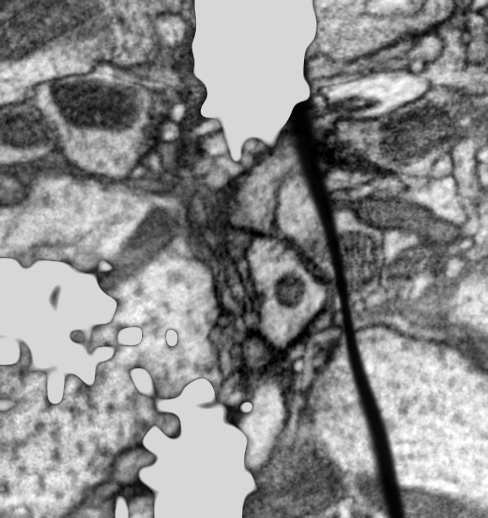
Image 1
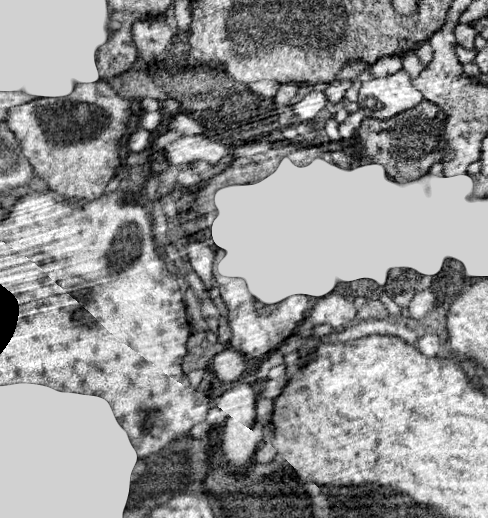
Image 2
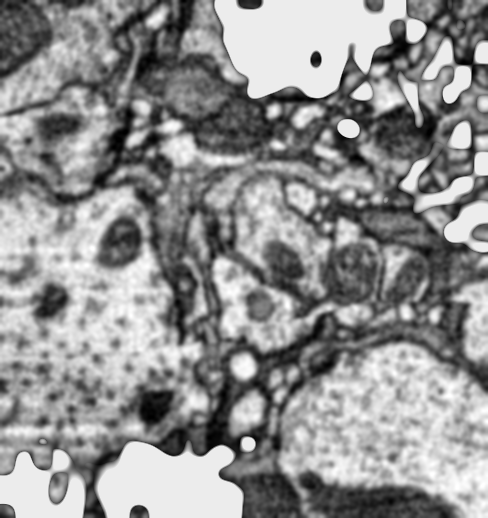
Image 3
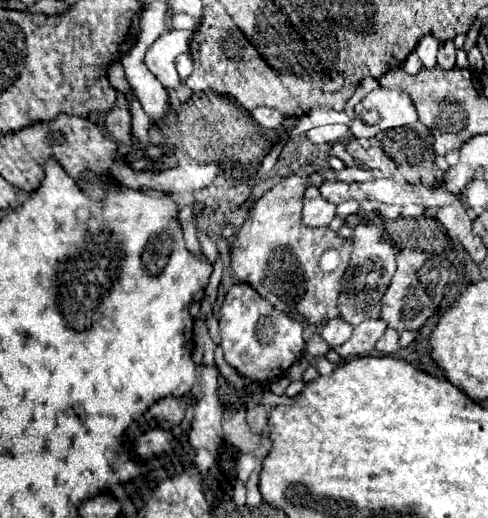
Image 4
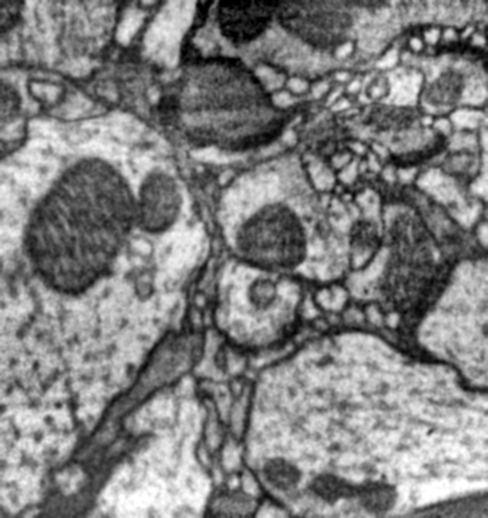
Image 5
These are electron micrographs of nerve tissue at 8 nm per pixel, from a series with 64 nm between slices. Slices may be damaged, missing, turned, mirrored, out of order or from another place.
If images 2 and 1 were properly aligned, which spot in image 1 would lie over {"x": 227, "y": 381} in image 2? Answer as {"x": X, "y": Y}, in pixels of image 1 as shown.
{"x": 255, "y": 370}

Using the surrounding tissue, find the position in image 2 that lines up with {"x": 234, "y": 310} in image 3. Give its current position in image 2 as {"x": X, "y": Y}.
{"x": 240, "y": 309}

